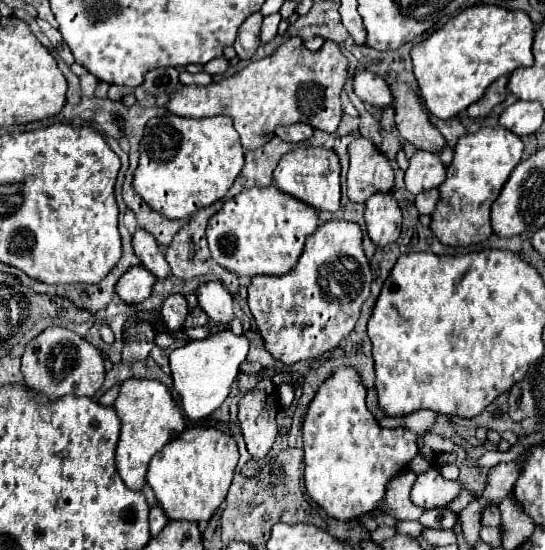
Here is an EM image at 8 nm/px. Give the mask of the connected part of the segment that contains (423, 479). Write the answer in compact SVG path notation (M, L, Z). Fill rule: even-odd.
M434 467L420 473L410 491L410 499L416 505L426 509L444 509L456 495L460 493L460 485L456 481L446 481L436 473Z

